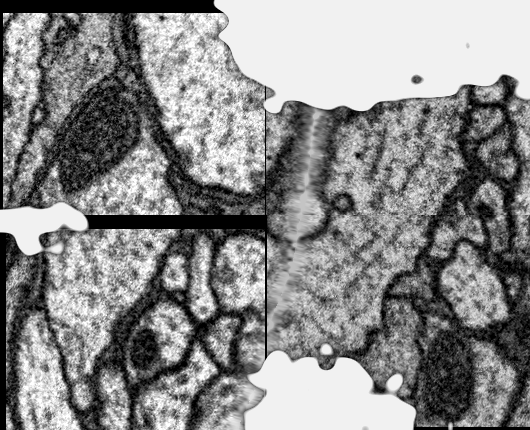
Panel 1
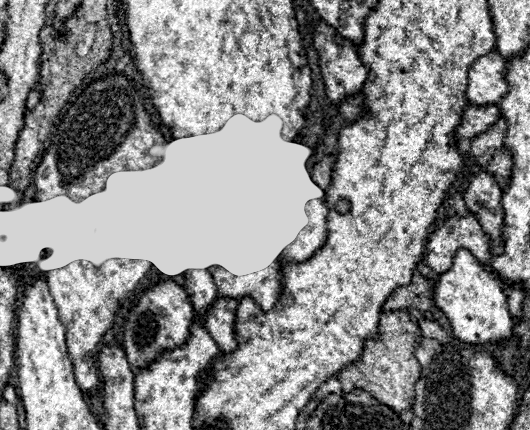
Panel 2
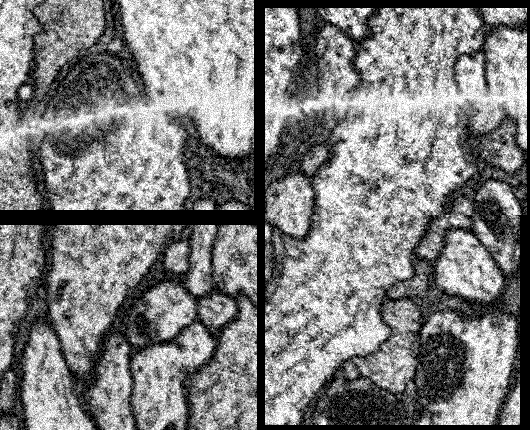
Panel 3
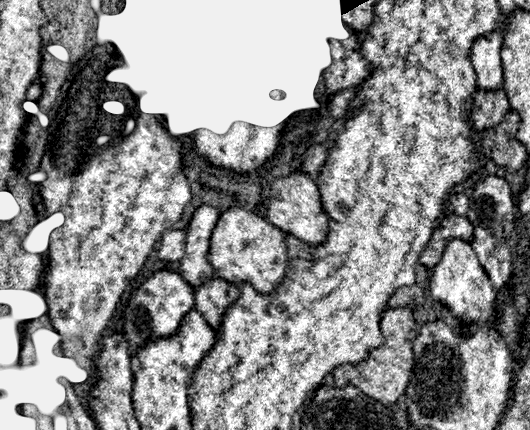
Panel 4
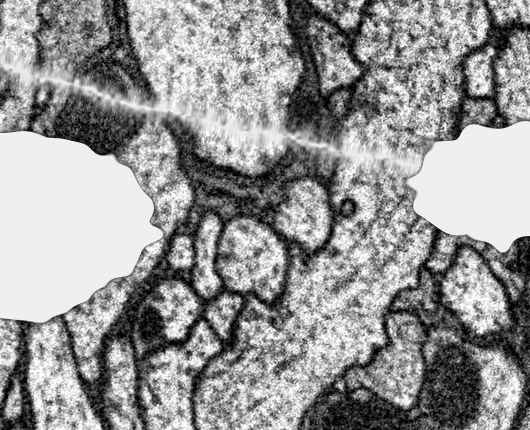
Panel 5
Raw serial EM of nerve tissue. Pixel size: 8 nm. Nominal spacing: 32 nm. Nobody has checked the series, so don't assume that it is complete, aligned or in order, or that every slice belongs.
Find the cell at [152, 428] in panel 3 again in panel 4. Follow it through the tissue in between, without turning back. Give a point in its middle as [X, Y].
[161, 368]

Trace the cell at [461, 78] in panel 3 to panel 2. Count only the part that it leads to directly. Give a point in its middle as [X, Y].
[486, 78]

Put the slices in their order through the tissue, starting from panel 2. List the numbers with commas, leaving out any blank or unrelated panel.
2, 1, 5, 4, 3

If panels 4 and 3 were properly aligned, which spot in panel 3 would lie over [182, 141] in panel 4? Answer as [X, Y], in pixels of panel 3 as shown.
[181, 132]

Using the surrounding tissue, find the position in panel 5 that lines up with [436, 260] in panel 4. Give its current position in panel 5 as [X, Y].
[443, 265]

